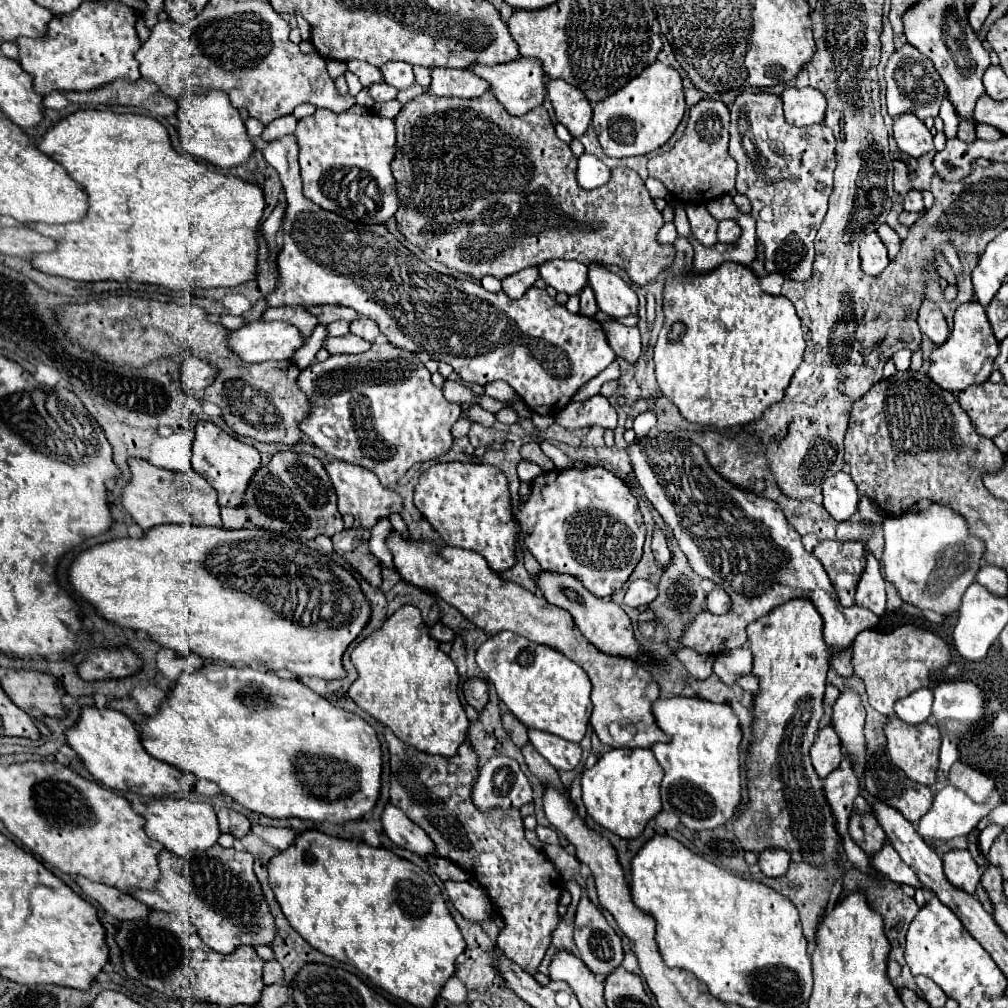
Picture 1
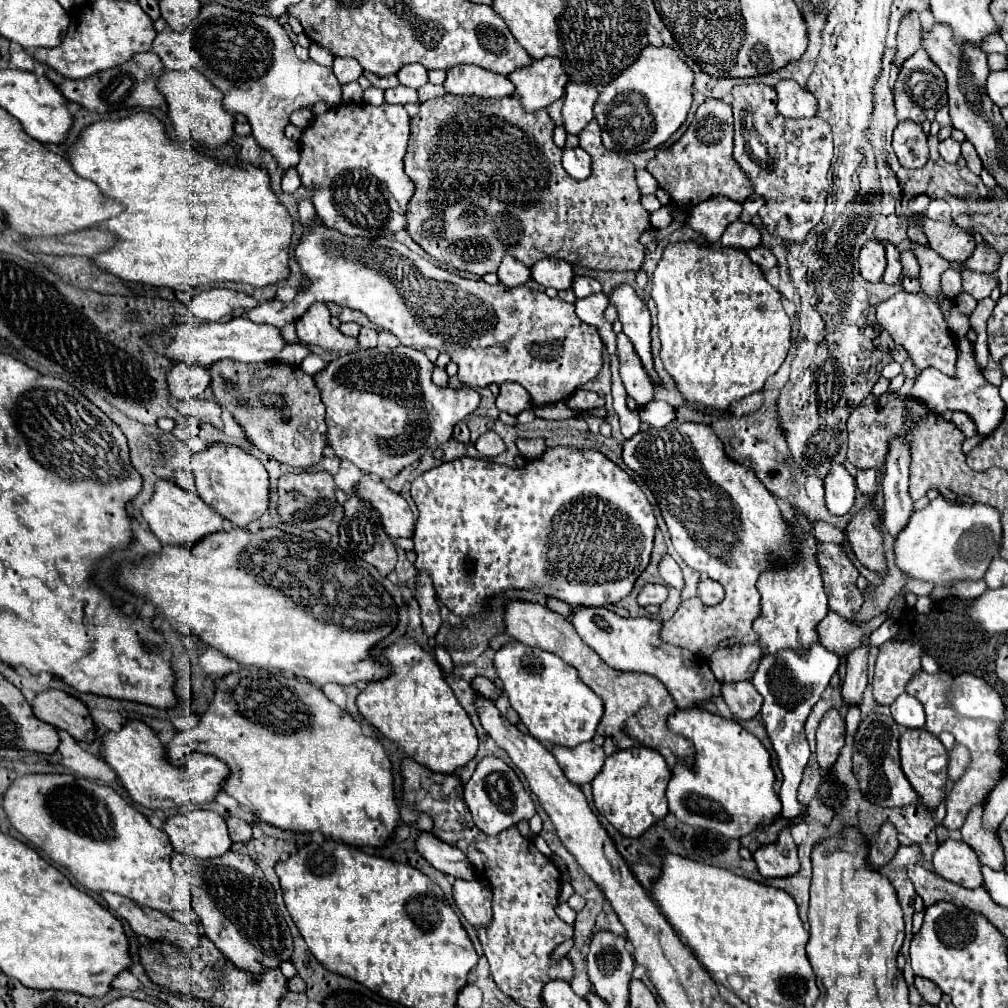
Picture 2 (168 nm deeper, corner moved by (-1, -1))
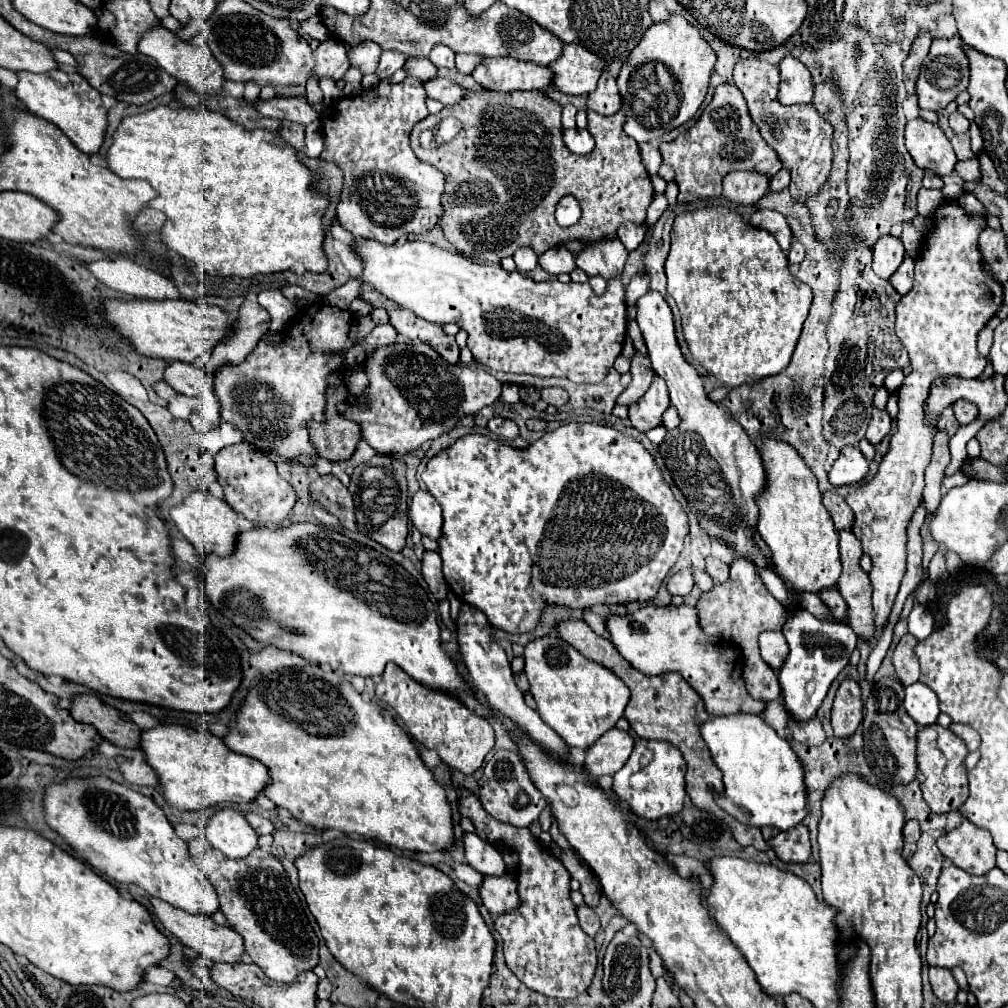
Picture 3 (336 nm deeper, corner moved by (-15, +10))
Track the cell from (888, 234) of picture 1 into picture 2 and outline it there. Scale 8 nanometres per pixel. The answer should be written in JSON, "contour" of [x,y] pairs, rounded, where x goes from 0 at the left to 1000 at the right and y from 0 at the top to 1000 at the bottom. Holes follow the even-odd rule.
{"contour":[[[877,240],[877,246],[879,246],[879,254],[881,254],[881,264],[879,264],[879,270],[877,270],[877,280],[891,280],[893,276],[893,270],[895,270],[895,262],[893,262],[893,248],[883,242],[883,240]]]}

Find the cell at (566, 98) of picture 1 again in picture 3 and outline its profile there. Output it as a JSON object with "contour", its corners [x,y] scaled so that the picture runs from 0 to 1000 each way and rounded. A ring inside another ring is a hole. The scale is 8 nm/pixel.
{"contour":[[[599,70],[591,90],[587,90],[583,94],[583,108],[595,112],[595,114],[609,114],[613,112],[617,104],[617,96],[613,92],[613,84],[611,84],[611,76],[605,74],[605,70]]]}

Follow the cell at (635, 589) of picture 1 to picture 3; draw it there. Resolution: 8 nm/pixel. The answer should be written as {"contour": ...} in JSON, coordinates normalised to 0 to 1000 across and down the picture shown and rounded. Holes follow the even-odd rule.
{"contour":[[[685,564],[673,566],[663,576],[663,586],[667,590],[683,590],[687,586],[687,582],[688,582],[688,572],[687,572],[687,566]]]}

